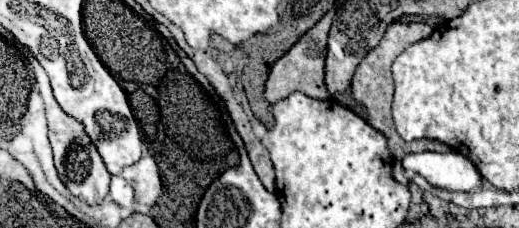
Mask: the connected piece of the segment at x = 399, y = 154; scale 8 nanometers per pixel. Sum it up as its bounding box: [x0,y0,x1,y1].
[335,17,451,161]

